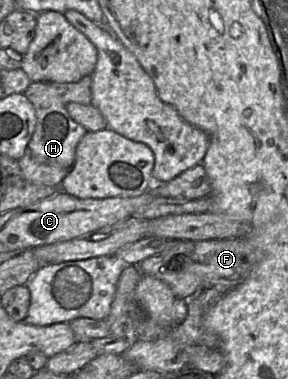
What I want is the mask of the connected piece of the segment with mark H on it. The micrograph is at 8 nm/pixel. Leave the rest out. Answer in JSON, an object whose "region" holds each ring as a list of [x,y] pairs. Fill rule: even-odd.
{"region":[[[87,75],[78,82],[31,82],[23,93],[33,104],[36,112],[36,127],[26,147],[24,155],[18,160],[24,178],[34,184],[60,187],[75,161],[76,146],[88,132],[73,120],[67,111],[67,104],[76,102],[90,105],[92,101],[92,77]]]}

